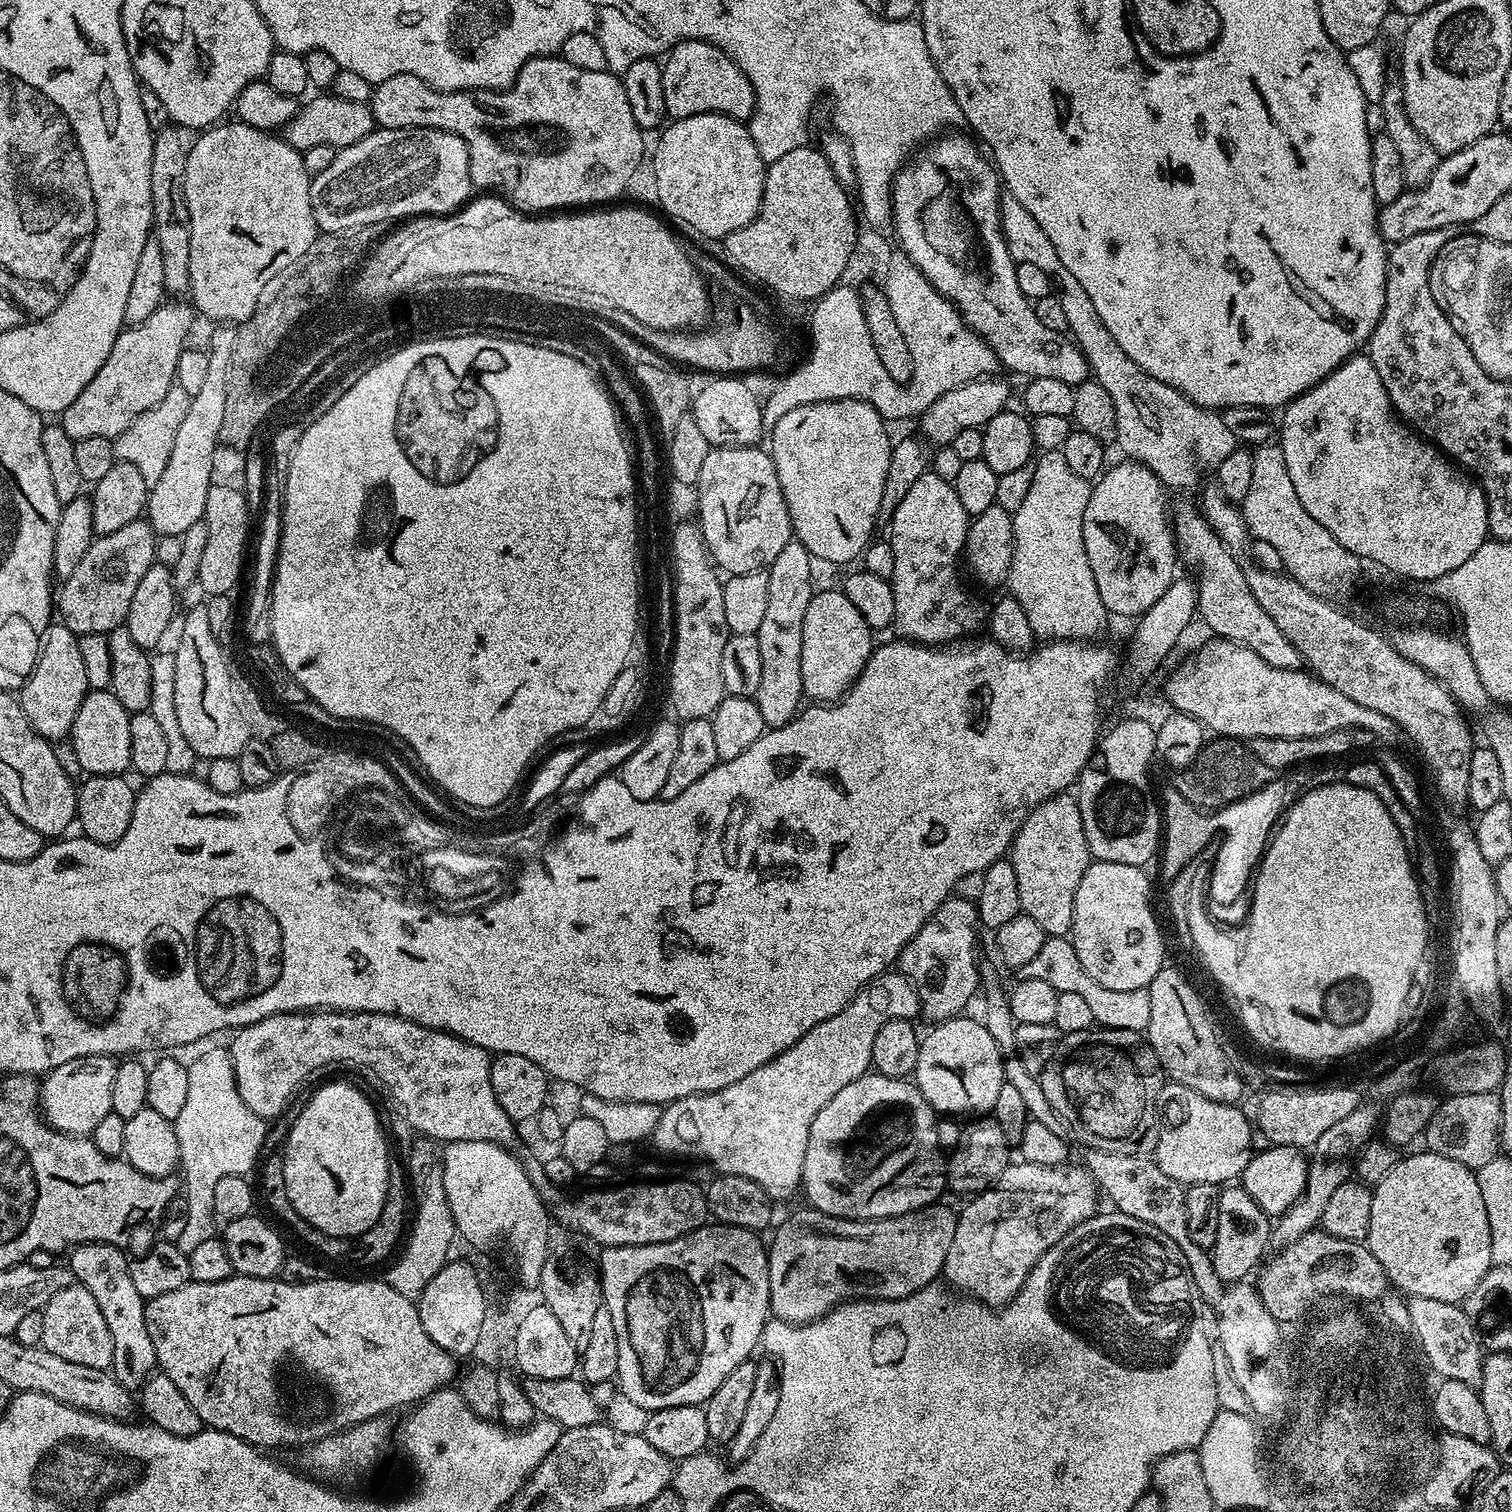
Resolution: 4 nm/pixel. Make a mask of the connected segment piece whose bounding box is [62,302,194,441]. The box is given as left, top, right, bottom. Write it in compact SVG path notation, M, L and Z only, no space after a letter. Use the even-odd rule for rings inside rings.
M182 302L161 304L146 322L125 327L121 332L114 342L114 350L110 350L110 358L102 362L102 370L90 378L86 390L82 390L62 414L64 429L72 440L121 436L134 418L146 414L146 410L166 398L176 383L178 358L189 343L188 331L194 317L191 303L178 303Z

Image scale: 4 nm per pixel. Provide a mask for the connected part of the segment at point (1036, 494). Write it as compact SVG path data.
M1046 452L1035 461L1031 469L1032 481L1028 484L1028 493L1014 508L1012 525L1014 526L1014 554L1012 565L1006 581L1007 591L1026 610L1026 618L1030 621L1033 637L1044 642L1054 640L1083 640L1092 642L1110 621L1108 607L1098 594L1098 586L1094 582L1094 570L1090 570L1090 558L1086 558L1086 546L1082 538L1084 511L1088 501L1090 484L1080 480L1078 474L1066 466L1066 458L1061 452Z

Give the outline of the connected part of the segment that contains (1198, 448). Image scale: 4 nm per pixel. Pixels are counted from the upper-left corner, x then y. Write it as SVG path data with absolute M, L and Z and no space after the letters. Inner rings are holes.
M1005 195L1000 202L1000 226L1004 230L1004 238L1008 241L1008 249L1017 264L1036 261L1041 270L1053 280L1055 287L1062 293L1068 332L1079 344L1089 365L1094 366L1095 379L1110 390L1110 398L1116 403L1118 414L1117 441L1132 440L1136 448L1140 448L1139 463L1151 470L1160 479L1160 483L1172 488L1184 488L1199 478L1200 472L1214 470L1230 454L1238 450L1238 443L1233 431L1226 426L1219 411L1200 408L1193 400L1187 400L1182 393L1168 388L1166 382L1146 374L1134 361L1110 338L1110 330L1102 326L1102 318L1098 318L1098 310L1094 310L1086 290L1062 266L1062 258L1058 258L1058 250L1050 243L1050 238L1034 222L1030 210L1018 202L1018 198Z

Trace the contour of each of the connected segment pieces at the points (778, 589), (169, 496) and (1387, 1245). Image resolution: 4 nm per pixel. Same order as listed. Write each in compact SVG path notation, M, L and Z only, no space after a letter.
M794 538L786 542L778 558L774 558L774 562L766 569L770 578L770 591L766 598L766 614L762 617L762 626L758 626L755 634L762 656L762 680L754 699L762 713L762 722L768 728L780 728L796 719L796 713L802 708L800 700L805 699L802 686L802 622L806 618L806 606L810 606L810 598L814 594L812 564L814 565L813 556L806 550L806 546L802 546L800 540Z
M209 347L207 349L208 353L208 361L211 366L208 368L206 373L206 379L204 385L198 389L198 394L194 394L192 397L192 401L190 402L190 406L186 410L186 418L182 418L181 425L178 426L178 435L174 438L174 450L170 454L170 462L166 464L166 470L162 472L162 478L156 480L150 488L148 493L148 502L146 505L146 519L148 524L152 527L153 532L156 533L157 537L164 538L164 536L173 536L173 538L179 538L183 536L186 530L190 530L190 526L194 526L194 522L198 522L199 520L204 519L204 511L206 510L206 494L212 488L211 482L211 471L215 469L214 466L214 458L218 449L221 447L220 442L220 431L222 430L222 417L224 411L226 410L226 378L224 377L224 373L226 372L226 366L228 365L228 361L230 360L229 352L216 352L214 349Z
M1419 1150L1413 1156L1397 1159L1396 1165L1372 1188L1372 1205L1370 1206L1370 1230L1366 1241L1374 1258L1378 1258L1380 1264L1412 1264L1416 1266L1412 1272L1412 1286L1408 1286L1409 1297L1418 1298L1438 1298L1438 1302L1450 1302L1460 1304L1482 1282L1482 1278L1488 1273L1489 1268L1493 1267L1490 1256L1490 1227L1489 1219L1486 1216L1485 1203L1482 1202L1481 1191L1478 1188L1478 1178L1473 1169L1462 1166L1462 1162L1454 1162L1454 1158L1442 1158L1442 1154L1434 1154L1427 1150Z

